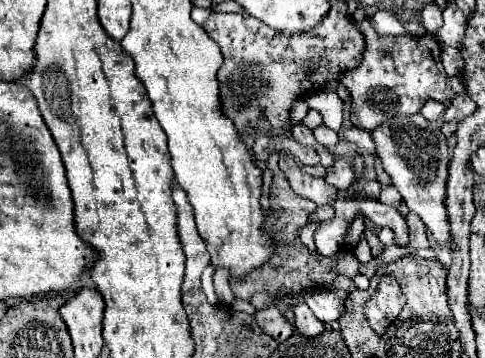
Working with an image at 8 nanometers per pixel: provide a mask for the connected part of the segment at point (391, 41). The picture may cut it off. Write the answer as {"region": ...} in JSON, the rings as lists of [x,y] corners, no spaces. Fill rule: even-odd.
{"region":[[[370,18],[356,22],[356,26],[366,40],[362,62],[356,70],[346,70],[340,78],[340,84],[344,84],[352,96],[350,120],[356,128],[370,132],[374,126],[386,122],[390,112],[416,114],[430,98],[446,102],[448,98],[466,94],[466,86],[458,76],[446,76],[440,62],[440,44],[434,36],[384,36],[374,30]]]}

